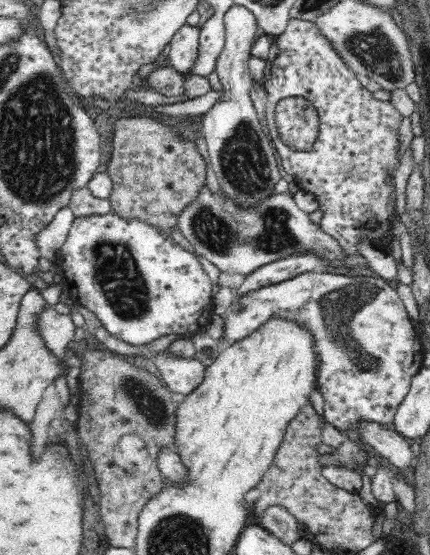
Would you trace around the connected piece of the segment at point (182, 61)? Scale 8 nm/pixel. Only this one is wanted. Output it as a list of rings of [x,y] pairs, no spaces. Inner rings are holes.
[[[184,24],[173,35],[169,41],[170,51],[168,51],[169,63],[184,74],[190,74],[190,69],[194,65],[197,56],[197,47],[199,46],[199,27],[190,24]]]

